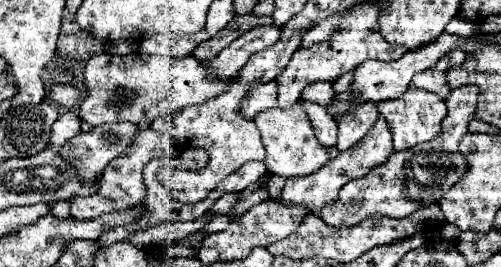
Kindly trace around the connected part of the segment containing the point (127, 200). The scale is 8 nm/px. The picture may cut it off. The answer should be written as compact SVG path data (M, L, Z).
M152 128L142 130L134 138L134 142L128 146L126 154L112 160L112 164L108 164L108 168L104 170L104 180L96 194L87 197L75 196L70 200L71 217L76 220L93 220L108 212L114 212L114 210L138 206L146 198L146 188L142 182L144 166L154 158L170 158L170 156L176 156L176 142L172 136L166 136Z

